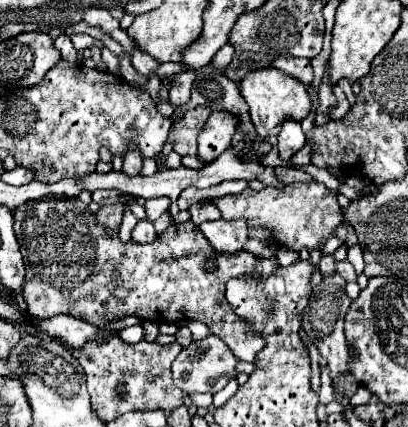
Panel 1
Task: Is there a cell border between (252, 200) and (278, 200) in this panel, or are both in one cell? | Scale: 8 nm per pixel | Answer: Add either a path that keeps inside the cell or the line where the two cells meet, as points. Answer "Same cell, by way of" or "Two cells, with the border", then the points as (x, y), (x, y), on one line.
Same cell, by way of (278, 202)

